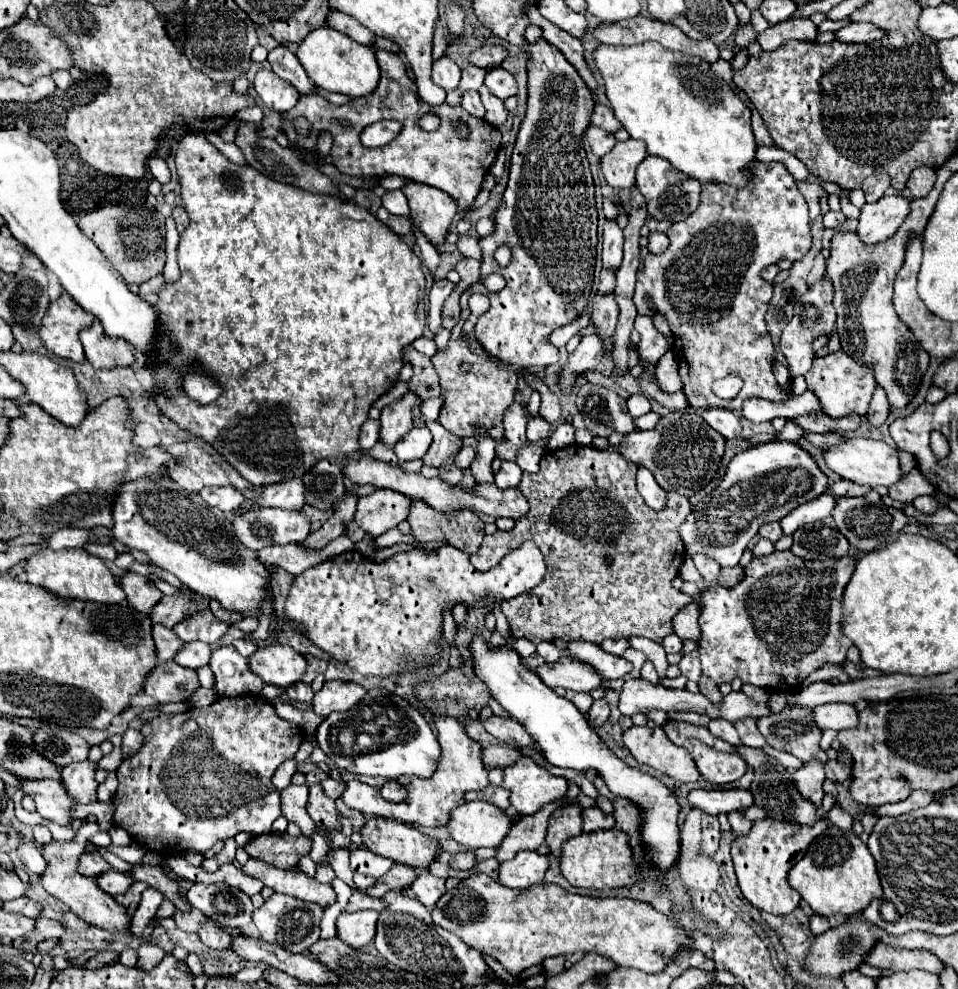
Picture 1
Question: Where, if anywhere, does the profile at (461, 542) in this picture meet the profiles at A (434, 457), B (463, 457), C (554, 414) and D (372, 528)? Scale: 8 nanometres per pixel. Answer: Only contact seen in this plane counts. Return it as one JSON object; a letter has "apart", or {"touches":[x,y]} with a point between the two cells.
{"A":"apart","B":"apart","C":"apart","D":{"touches":[409,510]}}

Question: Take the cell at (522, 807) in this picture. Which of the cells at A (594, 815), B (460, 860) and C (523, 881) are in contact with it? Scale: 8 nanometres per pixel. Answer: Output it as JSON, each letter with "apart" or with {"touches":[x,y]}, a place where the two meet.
{"A":"apart","B":"apart","C":"apart"}

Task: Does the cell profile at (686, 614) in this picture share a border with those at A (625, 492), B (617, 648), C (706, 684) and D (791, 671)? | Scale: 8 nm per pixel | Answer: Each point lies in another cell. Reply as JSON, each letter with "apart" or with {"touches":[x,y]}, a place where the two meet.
{"A":{"touches":[676,613]},"B":"apart","C":"apart","D":{"touches":[698,625]}}

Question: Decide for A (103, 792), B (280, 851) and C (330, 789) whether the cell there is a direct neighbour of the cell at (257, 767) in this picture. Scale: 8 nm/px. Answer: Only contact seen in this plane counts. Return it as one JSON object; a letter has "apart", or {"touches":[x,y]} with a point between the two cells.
{"A":{"touches":[117,786]},"B":{"touches":[262,833]},"C":"apart"}

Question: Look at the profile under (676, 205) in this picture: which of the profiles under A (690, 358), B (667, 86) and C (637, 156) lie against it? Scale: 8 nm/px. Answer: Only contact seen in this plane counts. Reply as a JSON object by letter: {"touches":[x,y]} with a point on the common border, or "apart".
{"A":{"touches":[694,209]},"B":{"touches":[674,167]},"C":{"touches":[637,168]}}

